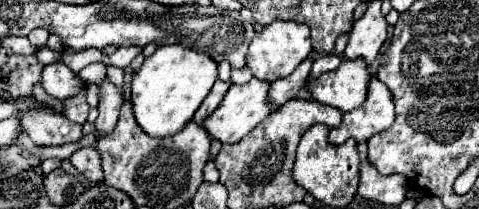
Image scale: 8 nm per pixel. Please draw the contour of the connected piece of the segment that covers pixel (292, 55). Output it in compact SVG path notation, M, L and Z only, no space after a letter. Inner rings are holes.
M275 20L269 26L265 26L259 34L255 34L255 38L251 40L245 66L253 72L255 78L275 82L283 76L289 76L309 56L309 52L311 52L311 36L307 24Z

